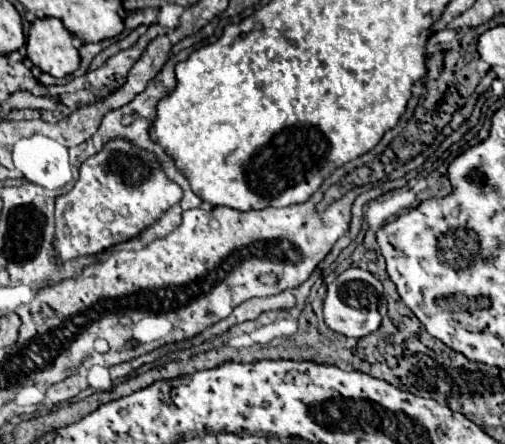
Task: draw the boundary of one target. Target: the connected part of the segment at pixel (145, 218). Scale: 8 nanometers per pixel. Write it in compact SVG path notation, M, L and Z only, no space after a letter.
M115 138L107 142L99 154L83 162L79 180L75 182L75 186L67 194L57 196L55 200L55 228L57 228L55 250L59 254L59 260L71 260L77 256L97 254L137 236L143 228L151 226L165 212L165 208L177 204L181 196L183 196L181 188L163 174L153 154L131 146L123 138Z

